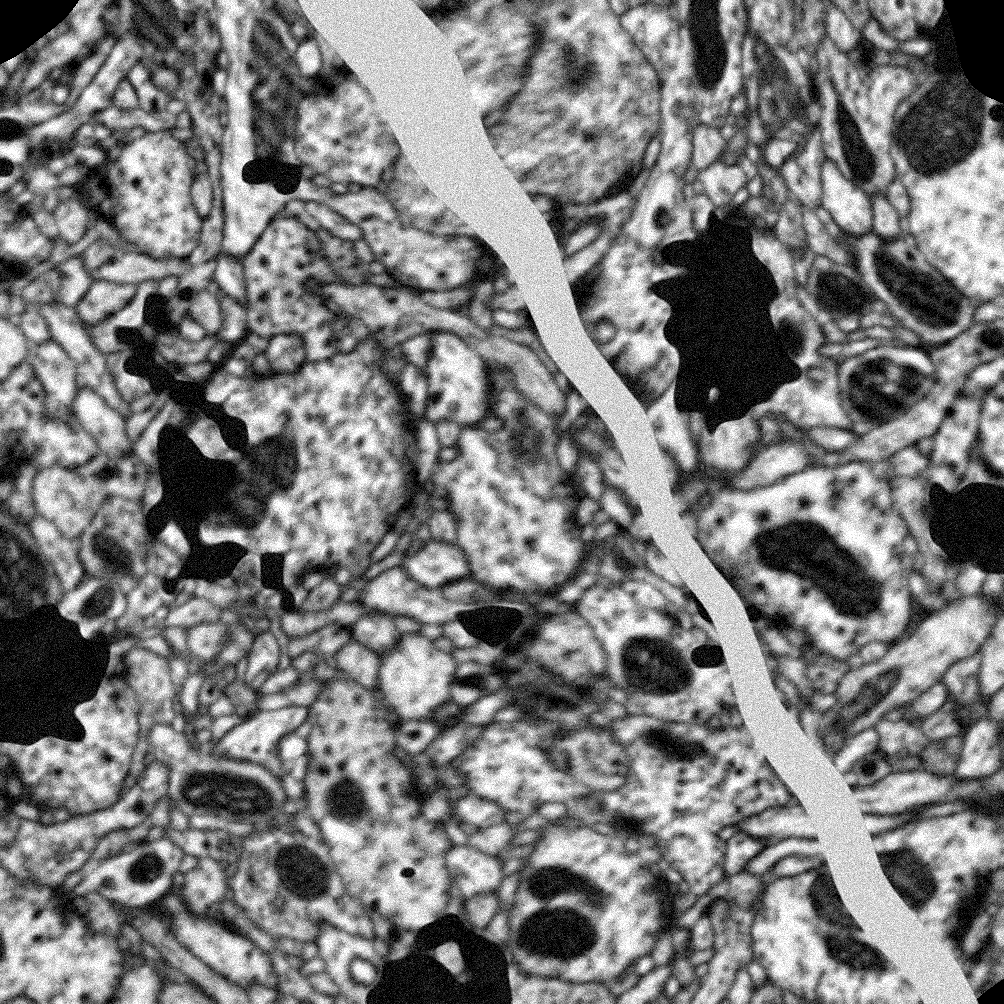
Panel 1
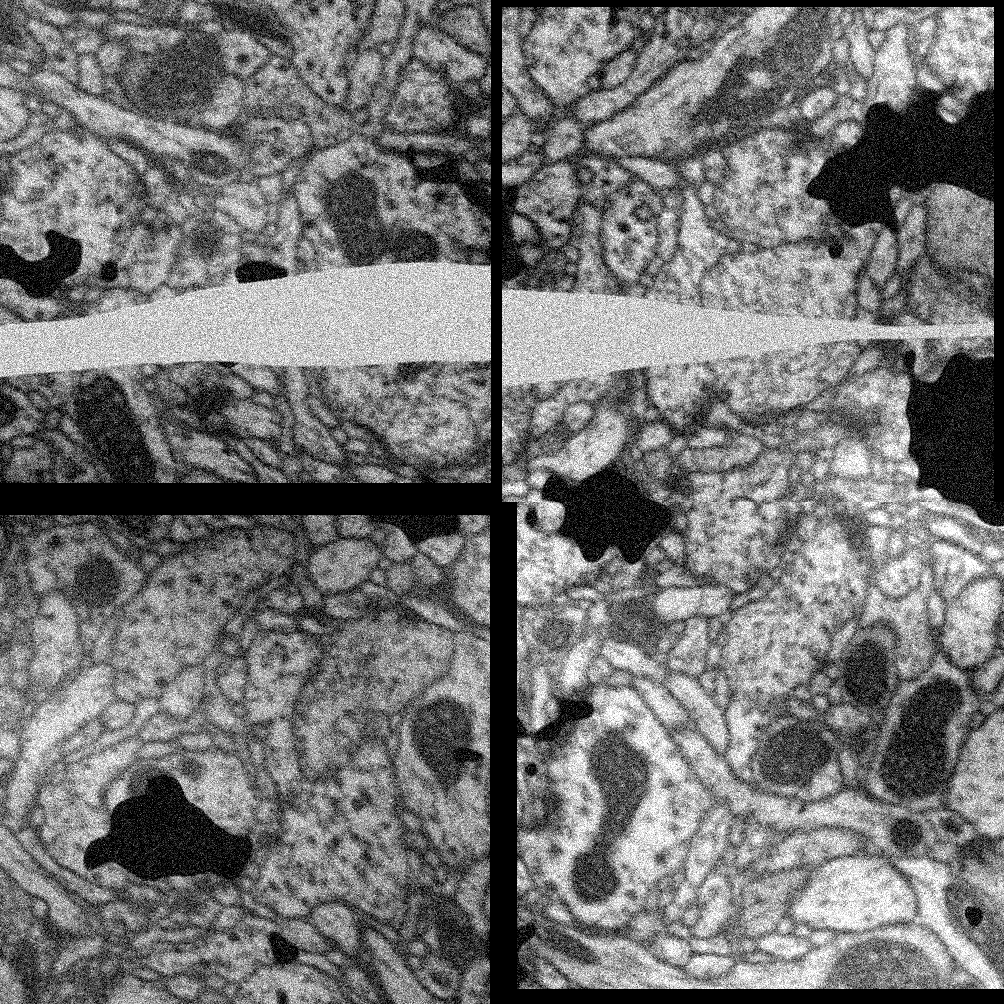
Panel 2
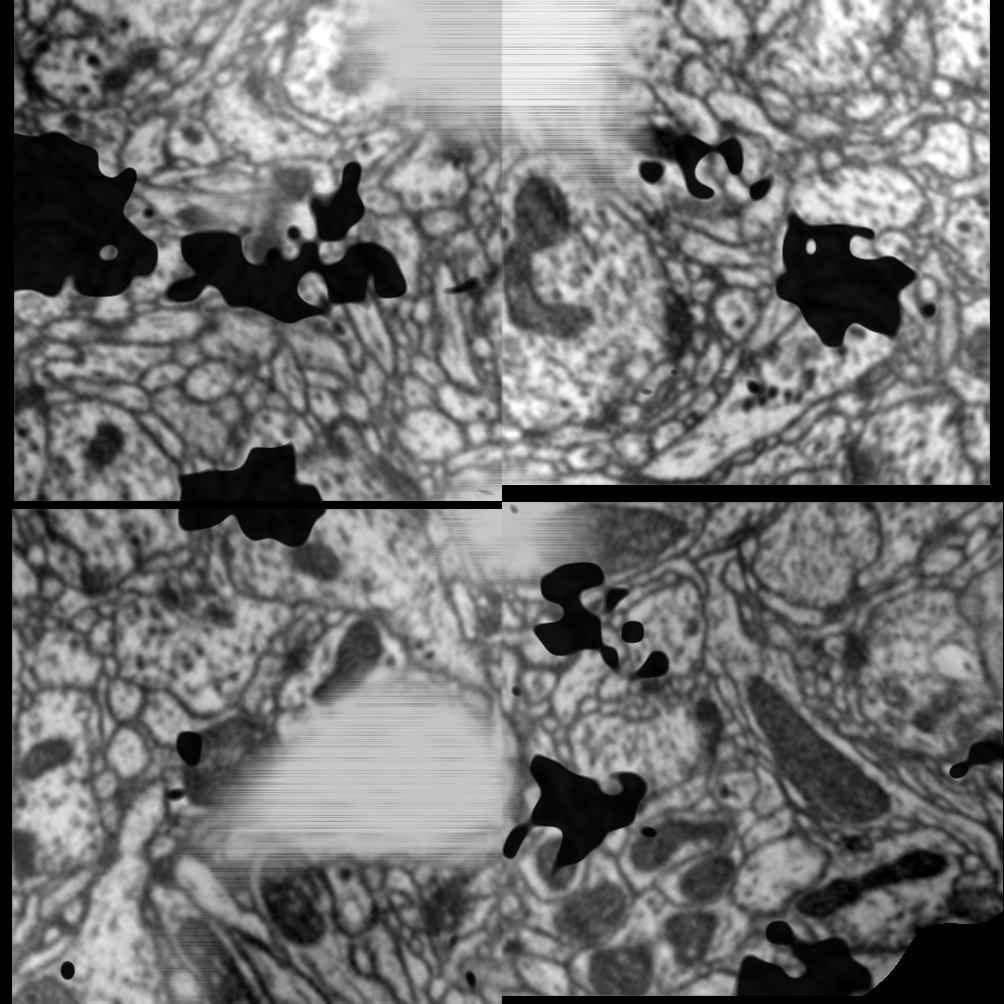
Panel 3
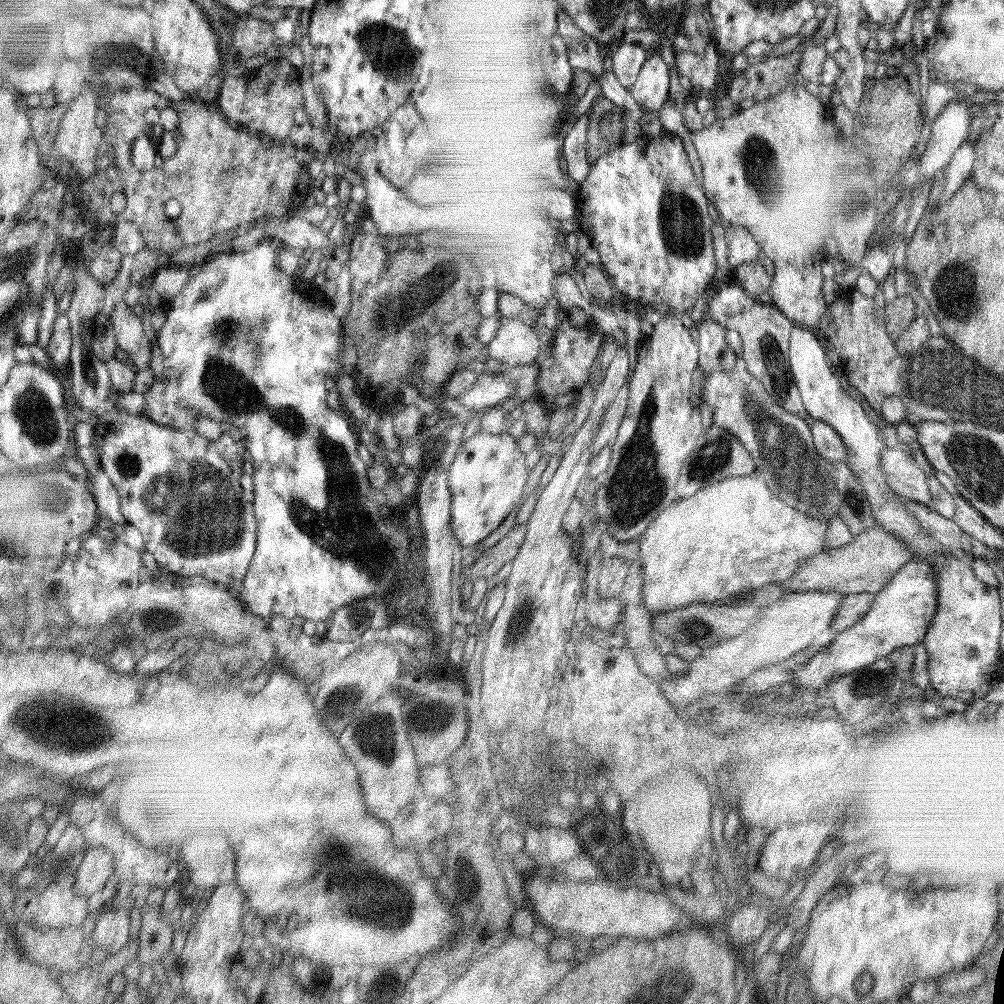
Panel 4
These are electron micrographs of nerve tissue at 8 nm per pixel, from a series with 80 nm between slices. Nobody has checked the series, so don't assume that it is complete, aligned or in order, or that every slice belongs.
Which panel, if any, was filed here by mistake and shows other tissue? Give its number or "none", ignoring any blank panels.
4

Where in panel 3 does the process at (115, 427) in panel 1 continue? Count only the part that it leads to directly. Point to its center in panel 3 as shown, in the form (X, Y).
(637, 96)

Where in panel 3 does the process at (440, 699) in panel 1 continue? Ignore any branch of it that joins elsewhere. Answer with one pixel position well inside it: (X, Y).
(429, 434)

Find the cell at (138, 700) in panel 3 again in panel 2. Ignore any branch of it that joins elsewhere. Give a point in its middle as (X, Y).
(302, 934)

